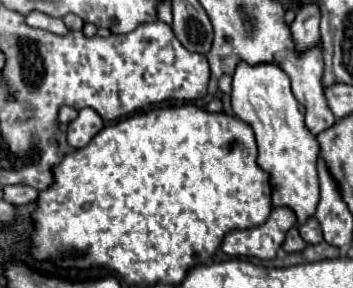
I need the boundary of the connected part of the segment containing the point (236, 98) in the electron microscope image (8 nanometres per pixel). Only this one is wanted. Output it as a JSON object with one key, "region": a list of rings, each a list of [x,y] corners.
{"region":[[[240,61],[232,75],[230,97],[234,115],[240,121],[248,123],[256,135],[258,165],[270,175],[272,205],[290,207],[296,213],[298,223],[304,223],[314,215],[320,199],[316,171],[320,145],[304,125],[304,115],[298,109],[300,103],[290,91],[288,75],[276,63],[250,65]]]}

